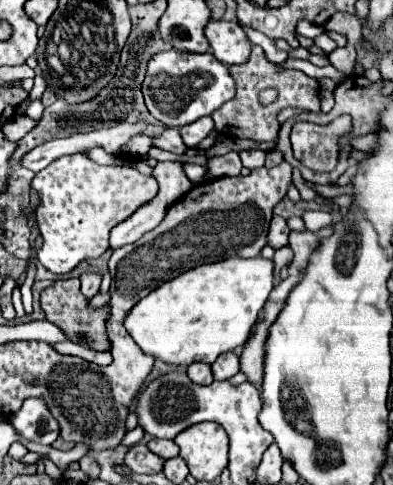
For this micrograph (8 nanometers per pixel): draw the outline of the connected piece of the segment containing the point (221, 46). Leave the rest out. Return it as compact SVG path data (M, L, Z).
M209 21L205 27L207 41L213 49L213 55L225 65L241 65L249 61L251 41L247 39L239 23L229 21Z

